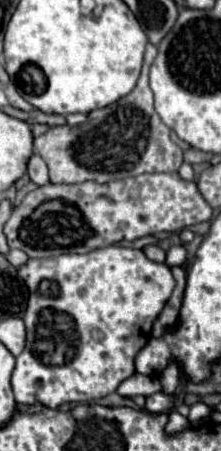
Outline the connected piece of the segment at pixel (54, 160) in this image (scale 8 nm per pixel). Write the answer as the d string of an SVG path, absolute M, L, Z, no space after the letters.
M148 43L142 75L130 95L122 97L110 107L92 111L88 121L78 127L50 127L44 135L34 139L34 151L48 165L50 183L82 183L90 179L108 183L142 173L178 171L182 165L182 149L170 139L170 129L154 111L154 95L148 87L148 69L154 59L156 47Z

